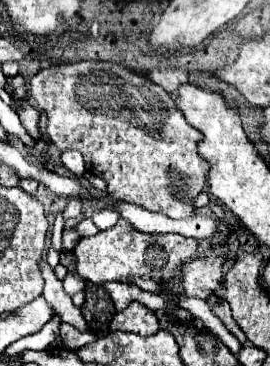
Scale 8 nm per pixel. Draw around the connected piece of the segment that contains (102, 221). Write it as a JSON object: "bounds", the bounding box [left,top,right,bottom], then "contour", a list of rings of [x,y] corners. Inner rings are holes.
{"bounds":[92,208,119,230],"contour":[[[105,208],[96,213],[92,220],[100,230],[106,230],[118,222],[119,216],[111,208]]]}

